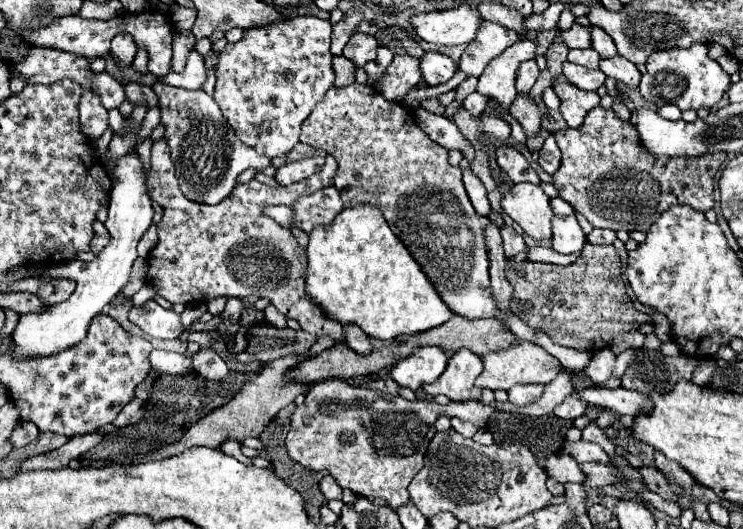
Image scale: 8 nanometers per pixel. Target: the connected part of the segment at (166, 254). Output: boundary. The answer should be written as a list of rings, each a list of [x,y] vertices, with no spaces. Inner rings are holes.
[[[165,139],[157,141],[151,151],[149,169],[149,197],[163,207],[163,219],[157,223],[159,239],[151,249],[147,263],[147,281],[169,303],[197,303],[213,297],[249,297],[259,295],[271,299],[271,303],[287,317],[295,319],[303,331],[321,337],[329,335],[333,341],[347,345],[345,331],[337,321],[327,319],[305,297],[305,267],[307,255],[291,235],[275,219],[263,215],[263,207],[269,205],[293,205],[301,195],[311,195],[319,189],[333,185],[337,163],[331,155],[325,157],[321,173],[307,177],[289,187],[269,187],[259,181],[235,187],[235,191],[219,205],[203,205],[189,201],[181,195],[175,167],[169,157]]]

